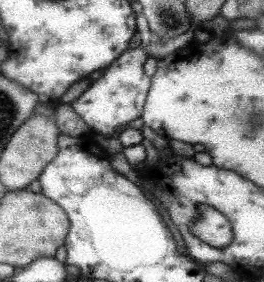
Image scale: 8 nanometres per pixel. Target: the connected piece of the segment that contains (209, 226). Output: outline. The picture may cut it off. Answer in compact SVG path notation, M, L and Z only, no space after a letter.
M205 204L196 206L198 218L189 226L189 232L212 248L223 249L228 246L233 232L228 219Z

